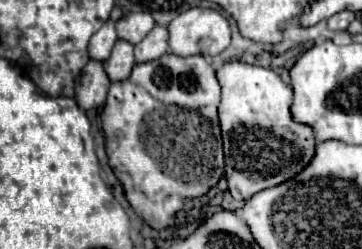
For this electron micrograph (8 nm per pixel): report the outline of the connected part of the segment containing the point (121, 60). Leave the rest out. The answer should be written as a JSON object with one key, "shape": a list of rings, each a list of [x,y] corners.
{"shape":[[[118,40],[112,48],[110,58],[104,62],[106,74],[112,82],[118,80],[126,80],[134,68],[136,60],[134,60],[134,44],[126,42],[126,40]]]}

